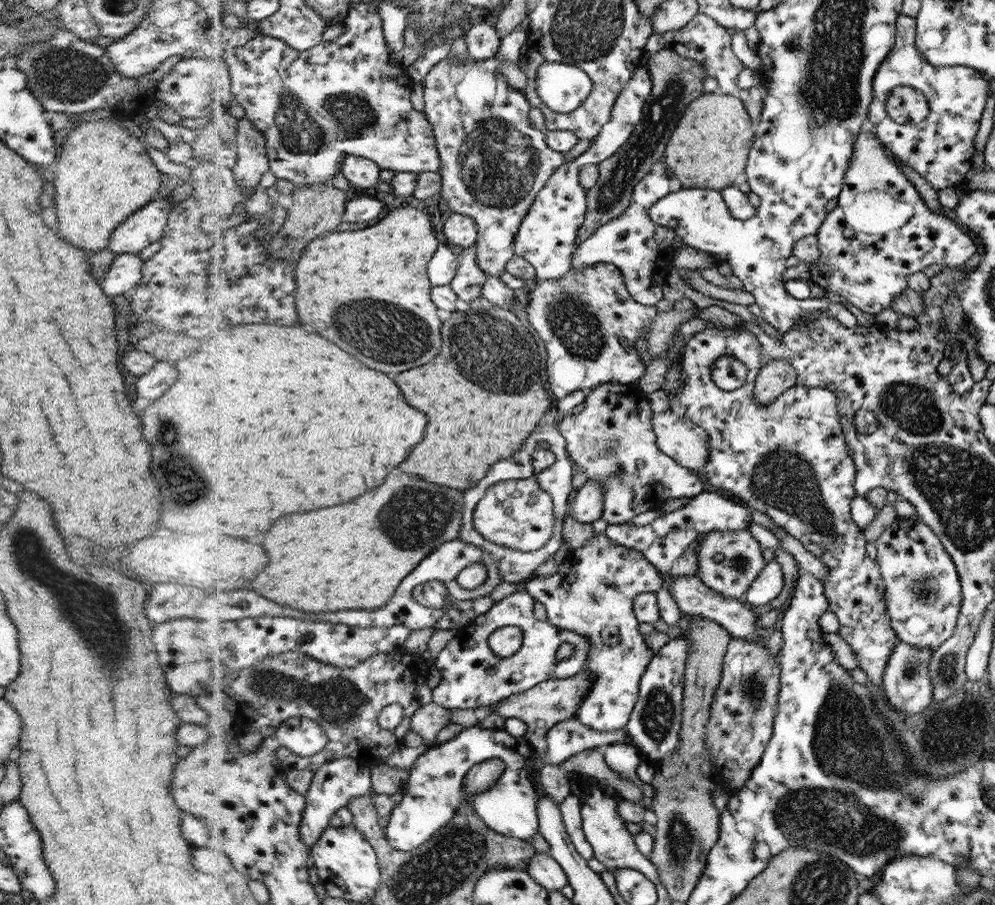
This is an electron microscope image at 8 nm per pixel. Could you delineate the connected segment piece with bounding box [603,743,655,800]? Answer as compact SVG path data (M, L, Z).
M624 743L609 744L603 748L603 755L606 764L620 776L632 782L639 788L643 789L647 799L651 800L653 794L653 786L640 781L636 775L636 768L642 761L638 748L635 745Z

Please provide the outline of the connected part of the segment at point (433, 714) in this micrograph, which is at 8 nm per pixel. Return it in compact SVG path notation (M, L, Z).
M436 702L420 708L415 714L411 730L424 738L428 745L437 745L438 734L453 722L452 708L446 708Z

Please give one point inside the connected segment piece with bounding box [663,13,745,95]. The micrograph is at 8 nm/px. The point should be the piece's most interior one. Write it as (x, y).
(704, 40)

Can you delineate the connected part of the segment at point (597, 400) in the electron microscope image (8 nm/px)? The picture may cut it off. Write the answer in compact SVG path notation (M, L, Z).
M602 383L587 392L585 407L579 414L567 415L558 423L570 460L581 468L587 480L600 482L604 490L601 519L609 525L628 523L642 512L661 509L668 498L690 499L705 490L698 474L684 468L659 449L658 435L651 425L654 413L650 406L647 394L636 383Z

